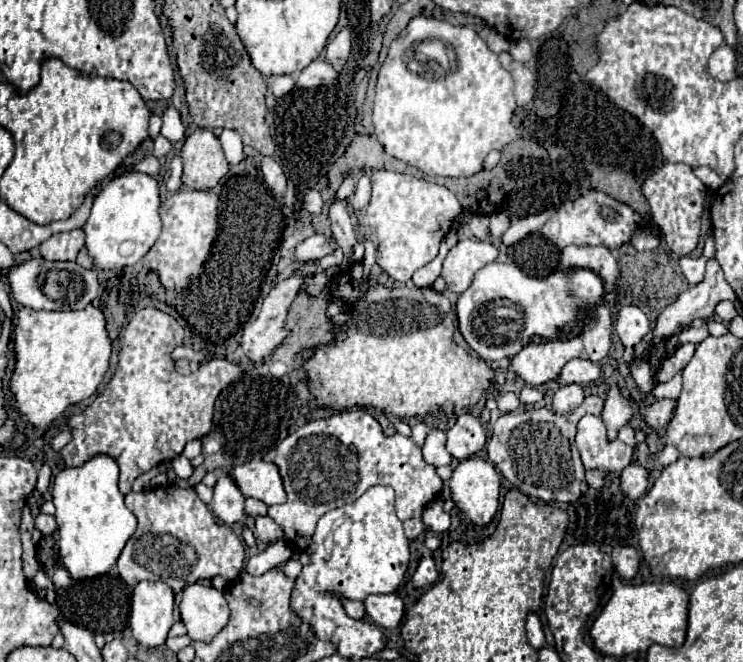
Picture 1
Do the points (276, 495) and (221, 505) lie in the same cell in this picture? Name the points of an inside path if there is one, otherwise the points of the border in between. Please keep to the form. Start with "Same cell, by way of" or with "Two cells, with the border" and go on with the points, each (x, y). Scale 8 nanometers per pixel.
Two cells, with the border (230, 470), (233, 479), (235, 479), (237, 487), (239, 487), (241, 493), (243, 493), (243, 495), (246, 498)

